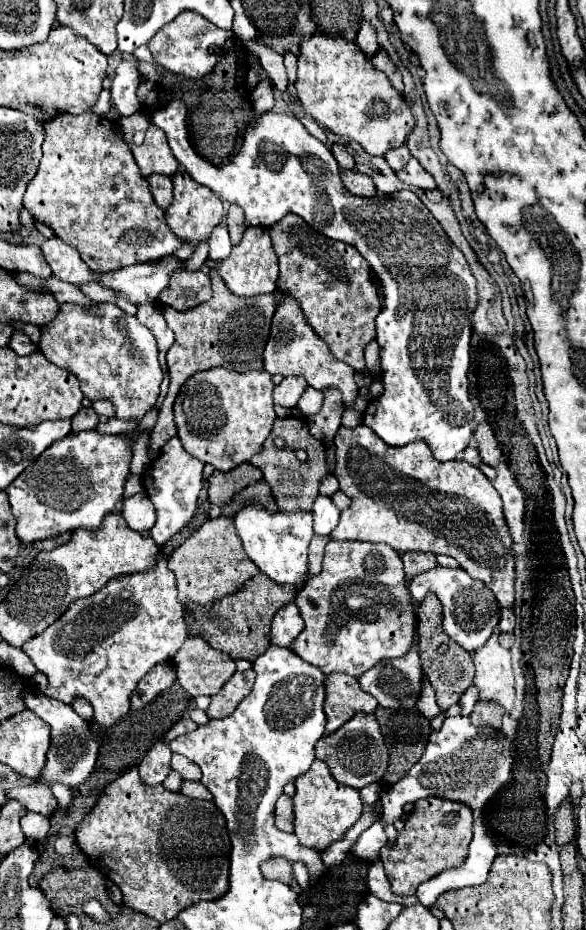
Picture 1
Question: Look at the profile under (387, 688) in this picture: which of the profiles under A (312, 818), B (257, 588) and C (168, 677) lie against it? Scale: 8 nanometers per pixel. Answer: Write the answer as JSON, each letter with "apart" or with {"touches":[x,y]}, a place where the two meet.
{"A":"apart","B":"apart","C":"apart"}

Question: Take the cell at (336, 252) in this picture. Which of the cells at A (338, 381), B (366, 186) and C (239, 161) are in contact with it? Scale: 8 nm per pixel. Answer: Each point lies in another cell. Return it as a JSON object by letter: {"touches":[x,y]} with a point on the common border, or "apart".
{"A":{"touches":[316,332]},"B":"apart","C":{"touches":[328,237]}}

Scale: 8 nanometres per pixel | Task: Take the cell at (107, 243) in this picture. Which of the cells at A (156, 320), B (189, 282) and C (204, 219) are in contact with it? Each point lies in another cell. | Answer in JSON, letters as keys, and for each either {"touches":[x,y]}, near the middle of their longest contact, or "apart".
{"A":"apart","B":"apart","C":{"touches":[170,228]}}

